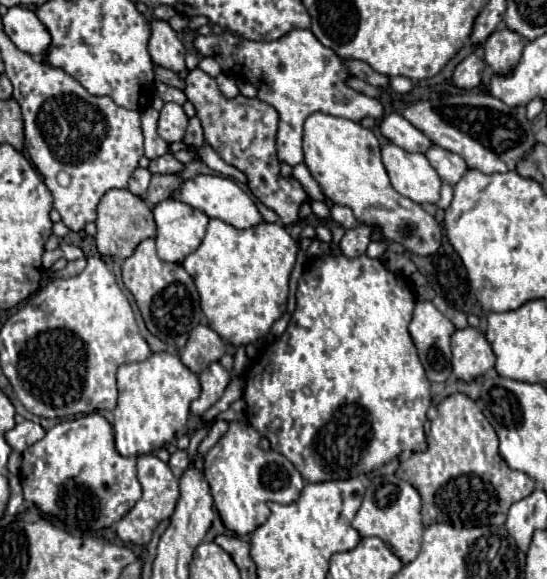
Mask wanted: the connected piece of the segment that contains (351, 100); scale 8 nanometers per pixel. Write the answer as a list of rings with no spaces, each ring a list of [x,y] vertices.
[[[291,30],[273,42],[251,42],[223,32],[195,36],[193,46],[199,56],[215,58],[225,74],[235,74],[235,78],[253,84],[257,88],[257,98],[277,110],[277,158],[289,166],[303,162],[303,122],[309,114],[323,112],[343,116],[353,122],[361,122],[367,116],[375,120],[383,116],[383,104],[377,98],[369,98],[347,86],[351,74],[345,66],[345,60],[331,48],[323,46],[311,30]]]

